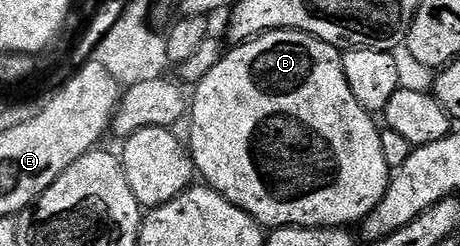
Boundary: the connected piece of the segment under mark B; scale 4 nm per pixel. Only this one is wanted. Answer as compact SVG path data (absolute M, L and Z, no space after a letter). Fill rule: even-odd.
M269 31L265 35L260 35L257 39L253 39L250 43L243 43L234 46L232 49L226 50L221 56L219 65L215 65L215 69L211 69L211 73L207 73L207 77L203 77L203 81L196 84L194 95L191 95L191 114L189 120L189 142L187 150L193 160L193 166L196 174L201 175L206 184L212 187L214 191L225 195L227 201L231 201L239 209L243 209L256 223L261 224L265 229L276 229L279 227L343 227L352 228L354 225L360 224L379 205L379 201L383 201L383 197L389 188L389 180L391 178L391 170L387 165L387 160L383 155L383 141L381 140L382 128L373 124L374 116L366 111L364 107L359 105L359 101L355 97L355 93L351 93L351 85L347 85L347 77L343 73L343 65L341 64L342 52L338 48L332 47L330 43L325 43L321 39L316 39L314 35L309 35L305 31Z

